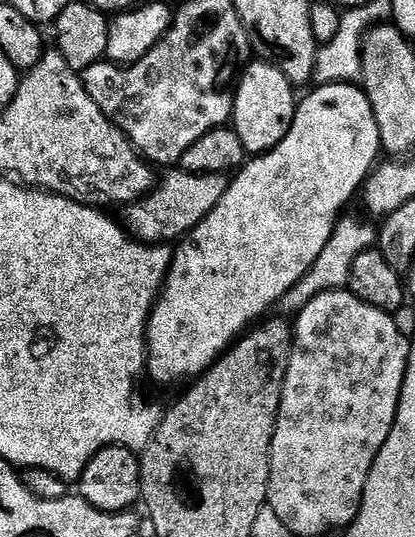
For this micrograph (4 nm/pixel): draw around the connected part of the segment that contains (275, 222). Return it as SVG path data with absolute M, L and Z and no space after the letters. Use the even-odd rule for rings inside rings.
M330 82L326 85L315 85L314 88L315 90L303 102L301 99L295 105L292 128L288 128L288 136L284 136L284 140L280 140L280 144L276 144L276 148L272 148L268 153L251 157L242 169L230 178L230 187L228 192L224 192L220 204L216 204L216 208L212 208L212 212L208 212L208 216L204 216L204 220L200 220L200 224L196 224L196 228L187 232L185 238L173 247L166 284L158 296L158 301L154 303L154 309L150 312L150 322L146 325L146 368L148 378L152 381L162 384L186 381L189 383L191 380L201 378L234 345L239 336L247 333L263 316L269 315L273 311L270 309L273 306L277 307L286 297L286 293L309 272L312 264L316 264L320 252L324 252L324 244L328 244L328 240L334 234L334 227L343 217L342 209L353 198L355 201L362 183L379 161L378 154L383 153L380 128L374 119L372 104L361 85Z

